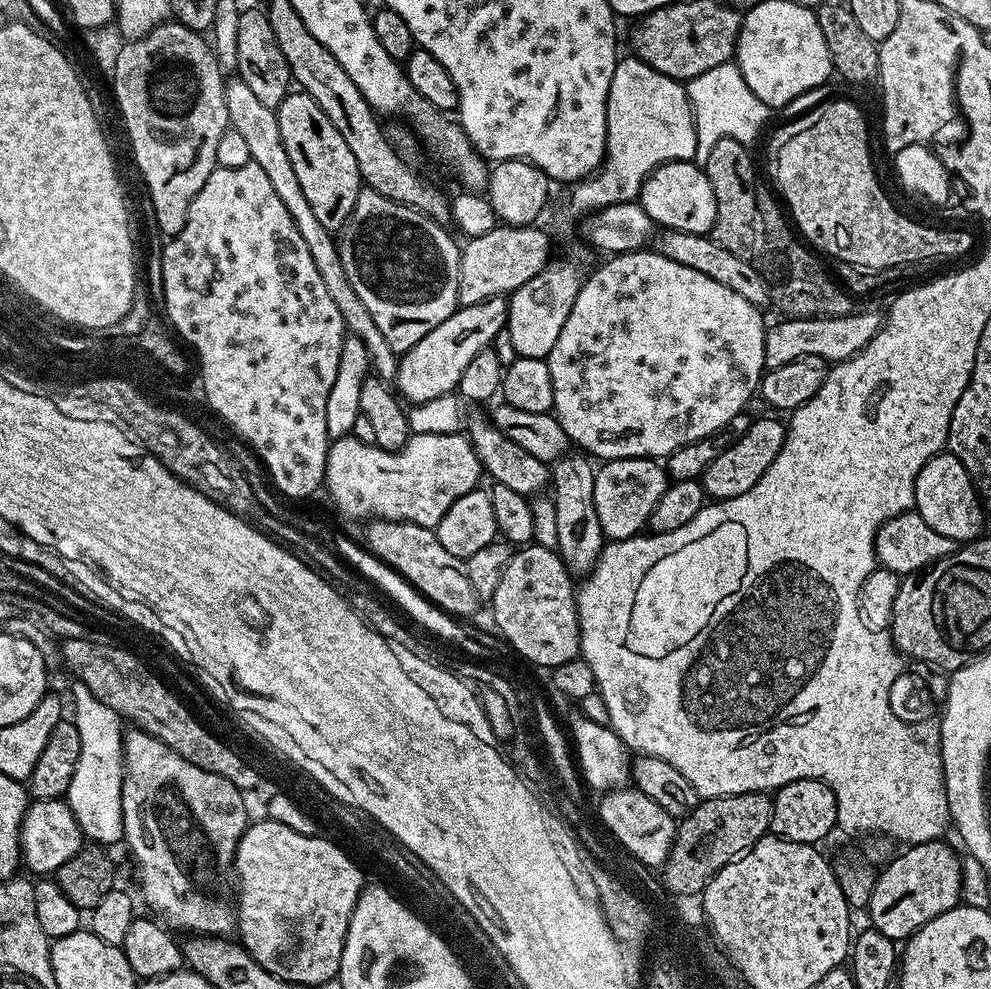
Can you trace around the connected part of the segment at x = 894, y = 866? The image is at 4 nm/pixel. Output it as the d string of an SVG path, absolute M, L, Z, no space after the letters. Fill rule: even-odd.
M939 839L905 847L904 853L892 856L879 869L866 915L872 919L869 920L871 927L886 934L886 938L907 941L926 922L961 903L961 857L944 843L943 839Z

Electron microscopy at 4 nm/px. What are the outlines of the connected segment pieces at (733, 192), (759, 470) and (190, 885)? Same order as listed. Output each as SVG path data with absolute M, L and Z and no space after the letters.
M722 138L714 142L710 150L710 158L702 161L704 173L710 178L710 190L714 190L716 213L711 237L722 246L722 250L730 250L738 258L747 260L755 257L760 242L760 221L756 215L756 168L752 165L749 149L734 138Z
M755 417L751 426L731 441L733 444L729 448L728 445L721 447L718 458L706 466L702 477L705 497L713 501L738 498L758 482L758 478L769 469L769 464L774 462L785 442L787 427L782 420L778 420L779 417L773 417Z
M132 726L124 733L124 781L122 782L123 843L128 844L136 859L140 875L140 892L144 900L157 912L165 925L181 928L184 934L227 937L236 926L234 888L236 847L248 829L250 817L244 809L245 793L222 774L210 774L194 762L186 762L174 754L158 738Z

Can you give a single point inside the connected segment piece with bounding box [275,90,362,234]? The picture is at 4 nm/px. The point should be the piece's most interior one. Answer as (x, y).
(330, 178)

